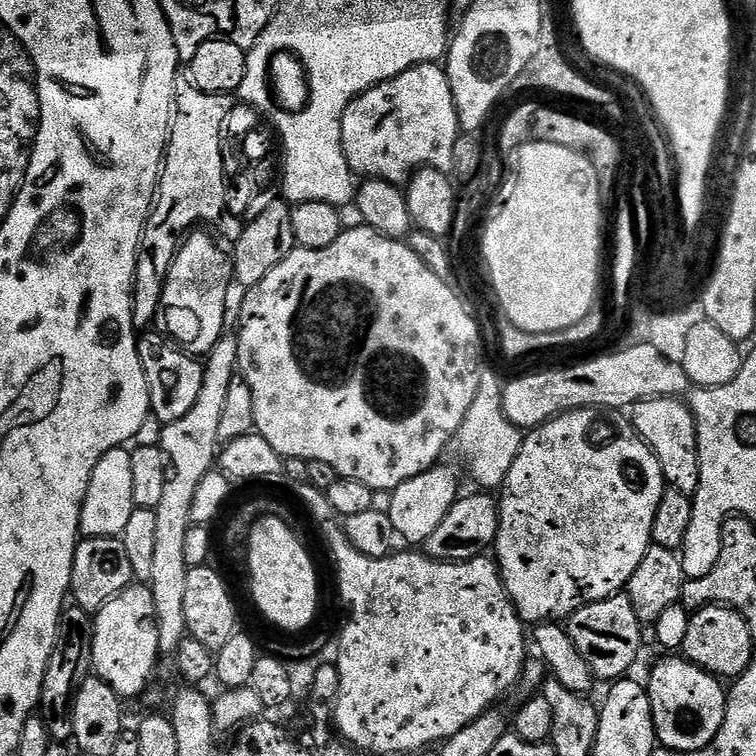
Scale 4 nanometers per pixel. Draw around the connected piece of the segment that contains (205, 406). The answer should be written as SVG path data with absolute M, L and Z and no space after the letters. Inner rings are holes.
M225 334L213 346L204 364L204 385L198 402L190 406L190 414L178 418L178 422L163 425L160 430L159 447L170 461L171 475L166 482L166 491L162 493L162 502L154 509L158 518L156 531L156 552L154 553L154 574L150 587L154 594L154 610L158 622L158 642L164 654L174 654L180 649L180 643L188 636L186 626L186 578L189 568L186 566L185 543L188 529L193 527L192 507L194 494L202 483L202 478L213 471L221 447L218 438L218 426L222 422L222 410L226 403L226 394L230 391L230 382L238 375L238 339L235 335Z

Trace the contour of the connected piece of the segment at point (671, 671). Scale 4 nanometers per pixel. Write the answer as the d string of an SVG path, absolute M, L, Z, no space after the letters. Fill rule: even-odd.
M664 660L646 680L648 696L652 699L652 713L659 747L672 752L695 754L702 750L722 730L728 709L726 688L712 673L704 671L689 660Z

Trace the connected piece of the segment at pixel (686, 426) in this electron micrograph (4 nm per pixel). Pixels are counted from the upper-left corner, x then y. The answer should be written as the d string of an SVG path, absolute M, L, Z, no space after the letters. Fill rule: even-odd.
M653 396L650 400L640 400L631 405L630 419L637 434L648 443L650 450L658 458L662 466L664 482L668 488L677 488L682 494L695 497L700 485L700 455L698 454L698 430L692 409L683 399L676 400L672 396Z

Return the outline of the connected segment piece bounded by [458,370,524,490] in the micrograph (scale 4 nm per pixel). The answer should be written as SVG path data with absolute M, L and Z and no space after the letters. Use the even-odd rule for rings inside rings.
M491 370L485 371L480 378L480 389L462 422L458 433L460 452L472 463L472 472L481 489L496 490L503 485L510 474L514 458L518 458L524 445L521 429L511 424L504 413L504 384Z

